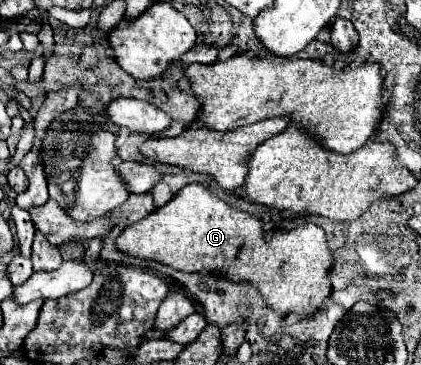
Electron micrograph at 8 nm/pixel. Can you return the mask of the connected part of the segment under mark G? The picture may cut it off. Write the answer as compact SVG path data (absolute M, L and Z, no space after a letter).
M190 183L180 193L176 193L164 207L152 211L142 221L128 225L124 229L124 233L118 237L118 247L120 247L120 251L124 251L128 255L160 261L170 267L182 269L182 271L206 269L206 271L222 273L230 281L252 281L254 287L258 287L260 293L264 295L264 301L278 313L284 313L284 315L298 313L300 317L314 313L318 309L318 305L332 291L328 273L334 265L334 255L328 247L324 229L314 223L306 223L306 225L300 225L290 231L278 231L278 233L274 233L272 239L266 239L266 231L262 225L264 225L264 221L260 217L256 217L254 213L242 211L242 209L232 207L226 201L218 199L206 183Z

